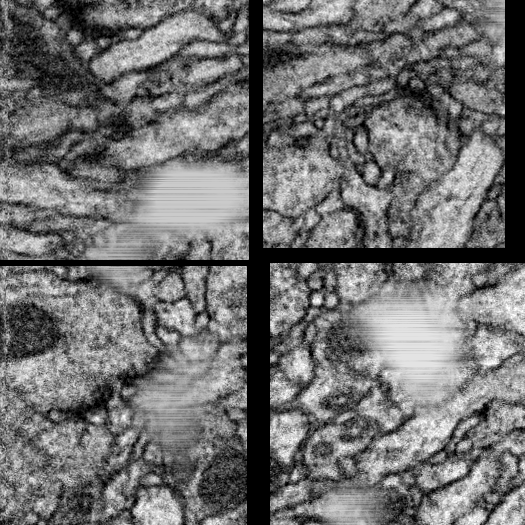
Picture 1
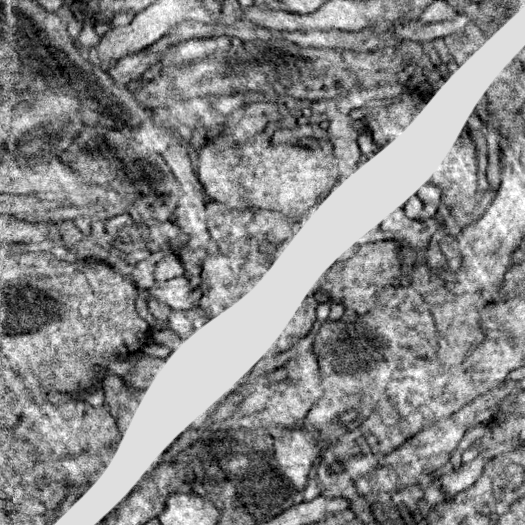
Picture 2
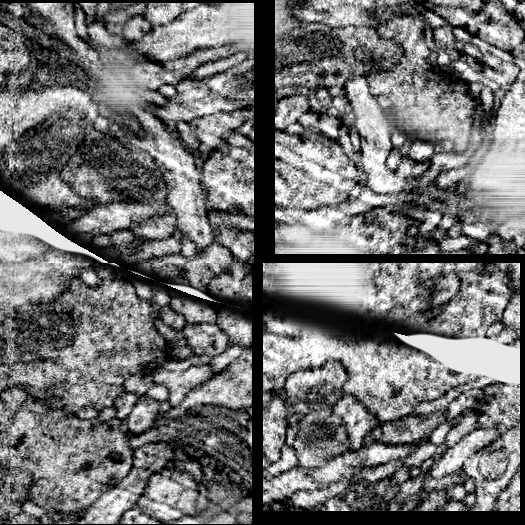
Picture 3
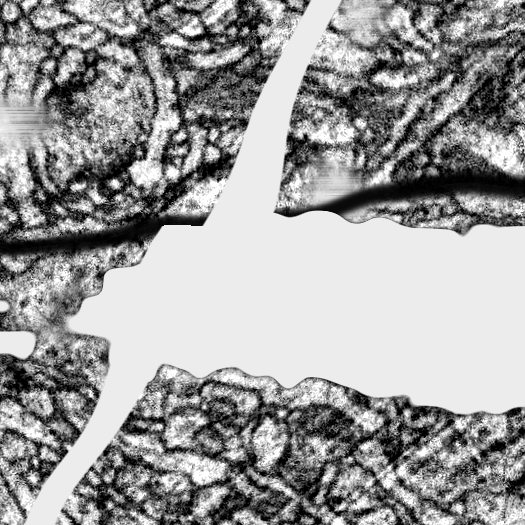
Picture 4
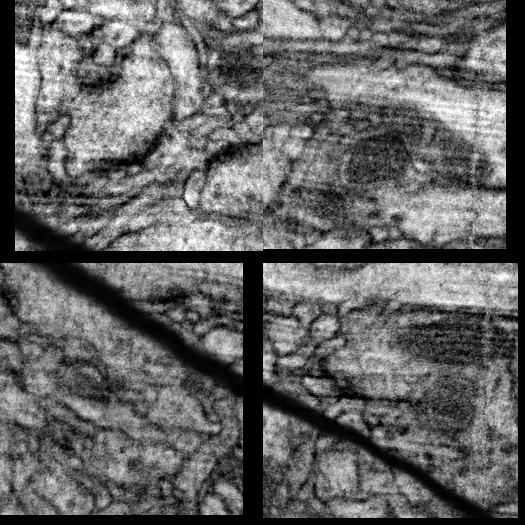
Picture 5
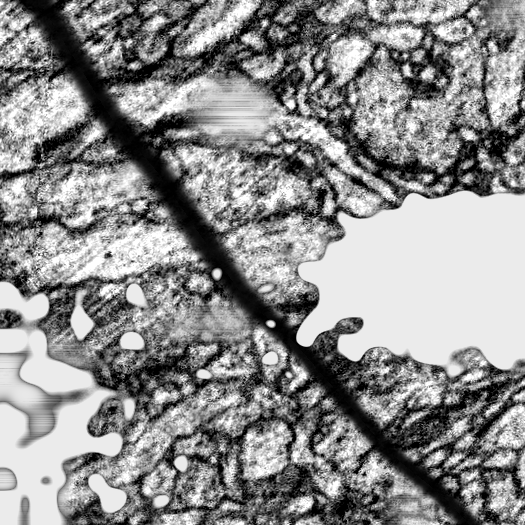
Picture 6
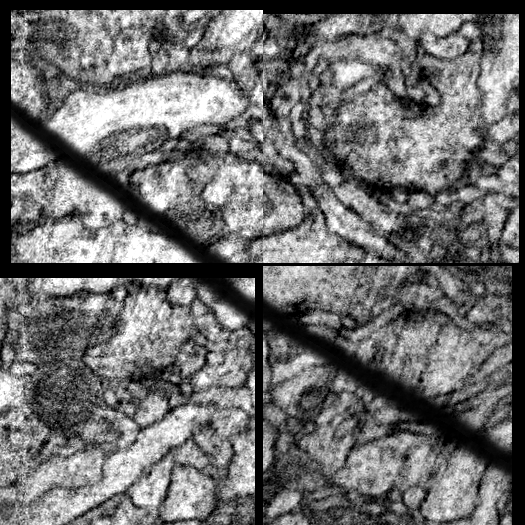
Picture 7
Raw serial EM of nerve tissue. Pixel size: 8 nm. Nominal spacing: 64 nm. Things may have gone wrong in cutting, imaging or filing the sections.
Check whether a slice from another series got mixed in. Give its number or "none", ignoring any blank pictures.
none

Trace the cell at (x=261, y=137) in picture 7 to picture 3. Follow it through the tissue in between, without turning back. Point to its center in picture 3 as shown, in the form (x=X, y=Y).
(x=288, y=111)

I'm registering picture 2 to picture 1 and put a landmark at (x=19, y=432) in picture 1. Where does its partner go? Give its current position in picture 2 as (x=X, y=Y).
(x=21, y=417)

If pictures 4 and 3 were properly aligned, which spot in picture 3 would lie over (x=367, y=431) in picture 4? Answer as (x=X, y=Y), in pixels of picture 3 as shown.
(x=162, y=433)

